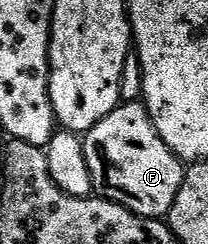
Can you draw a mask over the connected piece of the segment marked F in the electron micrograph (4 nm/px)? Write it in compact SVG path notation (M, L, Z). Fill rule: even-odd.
M118 109L103 117L91 132L91 138L101 143L105 179L113 183L115 190L122 191L120 202L136 215L143 219L161 219L168 211L170 214L174 210L177 195L187 179L186 168L185 171L181 168L184 166L176 152L154 133L155 128L148 118L128 119L123 111Z

